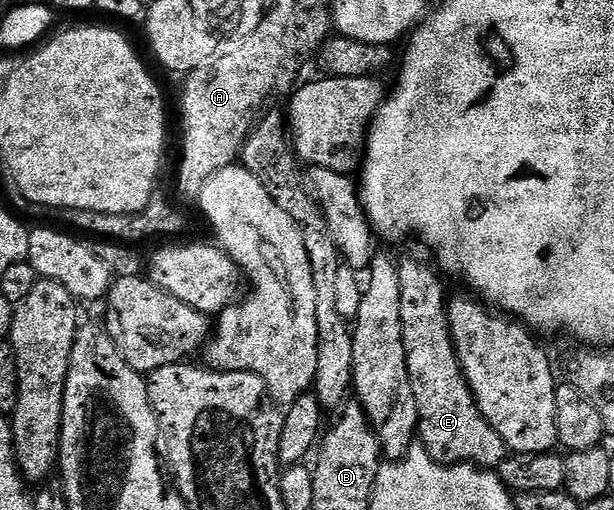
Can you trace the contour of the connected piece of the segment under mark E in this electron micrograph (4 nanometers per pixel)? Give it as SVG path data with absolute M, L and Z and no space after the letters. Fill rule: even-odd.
M416 241L413 243L416 244L414 244L404 256L399 256L396 272L400 278L400 288L402 289L400 308L402 309L402 337L404 338L404 344L406 345L406 365L408 366L408 372L410 373L410 381L412 382L412 388L414 389L414 401L418 405L418 417L420 418L420 425L418 428L419 446L424 447L426 453L430 453L430 457L439 463L446 463L449 465L453 463L470 463L485 469L499 468L501 461L508 458L510 452L508 446L506 446L502 441L502 437L498 437L498 433L494 433L494 429L490 429L486 417L482 417L482 413L478 409L478 405L472 396L472 390L468 388L468 382L464 376L464 371L460 368L460 362L456 356L456 347L452 344L452 330L448 327L448 305L446 302L446 294L444 295L443 283L445 280L442 278L441 272L438 270L434 262L432 252L424 246L423 242Z

